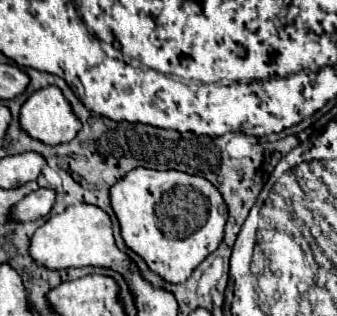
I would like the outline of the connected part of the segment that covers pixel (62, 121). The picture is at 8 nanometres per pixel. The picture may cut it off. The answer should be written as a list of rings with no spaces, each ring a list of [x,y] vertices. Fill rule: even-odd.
[[[59,87],[35,91],[21,107],[19,125],[29,137],[47,145],[69,143],[77,135],[77,129],[81,129]]]

